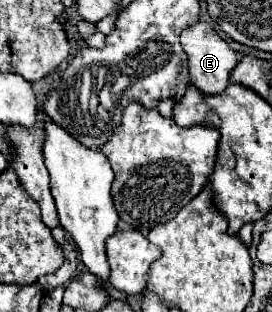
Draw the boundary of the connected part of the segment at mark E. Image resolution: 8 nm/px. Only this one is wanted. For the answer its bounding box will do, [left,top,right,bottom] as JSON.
[181,21,237,95]

